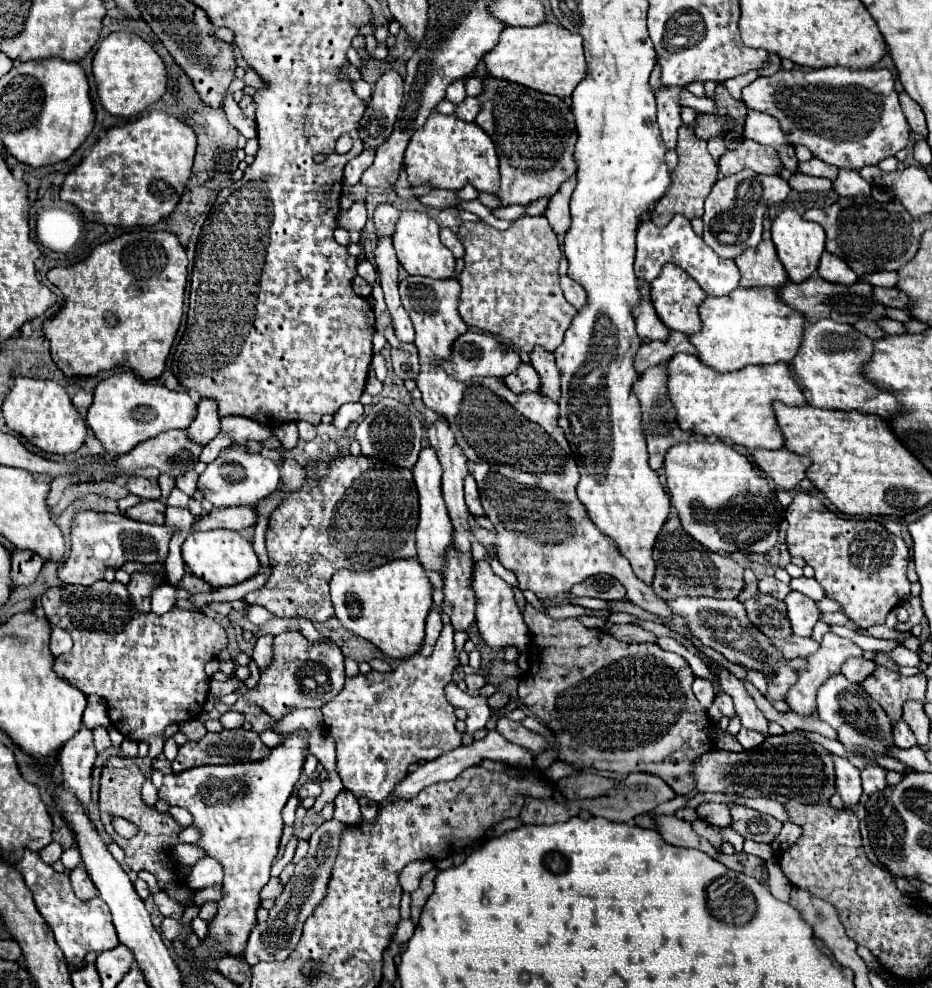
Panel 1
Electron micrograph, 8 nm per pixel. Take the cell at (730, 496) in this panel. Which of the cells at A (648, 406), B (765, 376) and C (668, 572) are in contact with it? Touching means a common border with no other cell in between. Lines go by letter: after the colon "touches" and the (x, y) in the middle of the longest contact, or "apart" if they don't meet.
A: touches (672, 446)
B: touches (725, 442)
C: touches (696, 540)

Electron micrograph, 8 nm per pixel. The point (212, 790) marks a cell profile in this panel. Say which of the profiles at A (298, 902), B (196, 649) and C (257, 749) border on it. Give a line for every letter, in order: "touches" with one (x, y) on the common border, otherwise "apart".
A: touches (248, 938)
B: apart
C: touches (224, 763)

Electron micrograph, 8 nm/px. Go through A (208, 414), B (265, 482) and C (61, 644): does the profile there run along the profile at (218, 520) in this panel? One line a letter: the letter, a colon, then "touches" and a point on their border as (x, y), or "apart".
A: apart
B: touches (234, 505)
C: apart

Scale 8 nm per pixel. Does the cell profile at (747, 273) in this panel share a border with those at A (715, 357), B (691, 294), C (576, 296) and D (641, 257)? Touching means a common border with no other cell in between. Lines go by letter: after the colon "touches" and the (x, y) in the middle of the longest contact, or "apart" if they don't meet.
A: touches (757, 286)
B: apart
C: apart
D: touches (738, 271)

